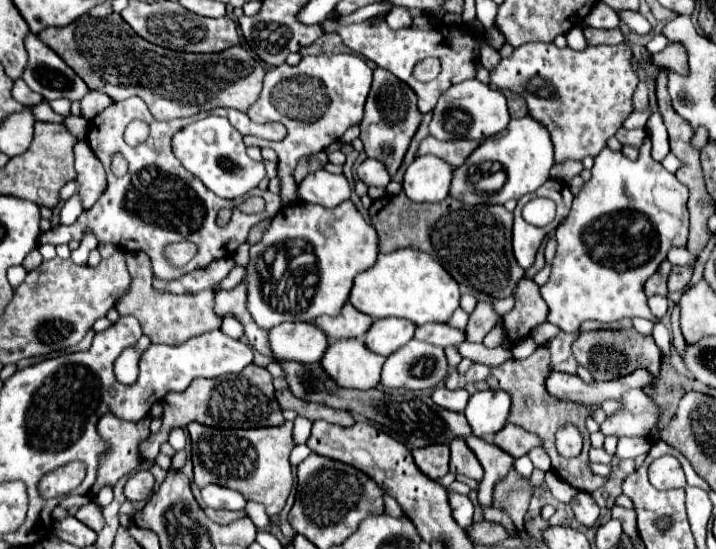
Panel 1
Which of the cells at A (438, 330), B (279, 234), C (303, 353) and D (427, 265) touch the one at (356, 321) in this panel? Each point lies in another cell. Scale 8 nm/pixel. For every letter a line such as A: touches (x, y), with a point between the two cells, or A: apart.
A: apart
B: touches (330, 315)
C: touches (321, 330)
D: touches (360, 311)

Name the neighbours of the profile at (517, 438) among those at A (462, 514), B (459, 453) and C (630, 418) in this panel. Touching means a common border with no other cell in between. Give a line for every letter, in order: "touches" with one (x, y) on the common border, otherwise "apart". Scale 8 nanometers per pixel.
A: apart
B: apart
C: apart

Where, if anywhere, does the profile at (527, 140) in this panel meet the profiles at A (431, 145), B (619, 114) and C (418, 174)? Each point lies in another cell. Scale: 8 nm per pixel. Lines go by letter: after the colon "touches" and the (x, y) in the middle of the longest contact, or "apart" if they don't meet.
A: touches (468, 156)
B: touches (549, 134)
C: touches (450, 182)

